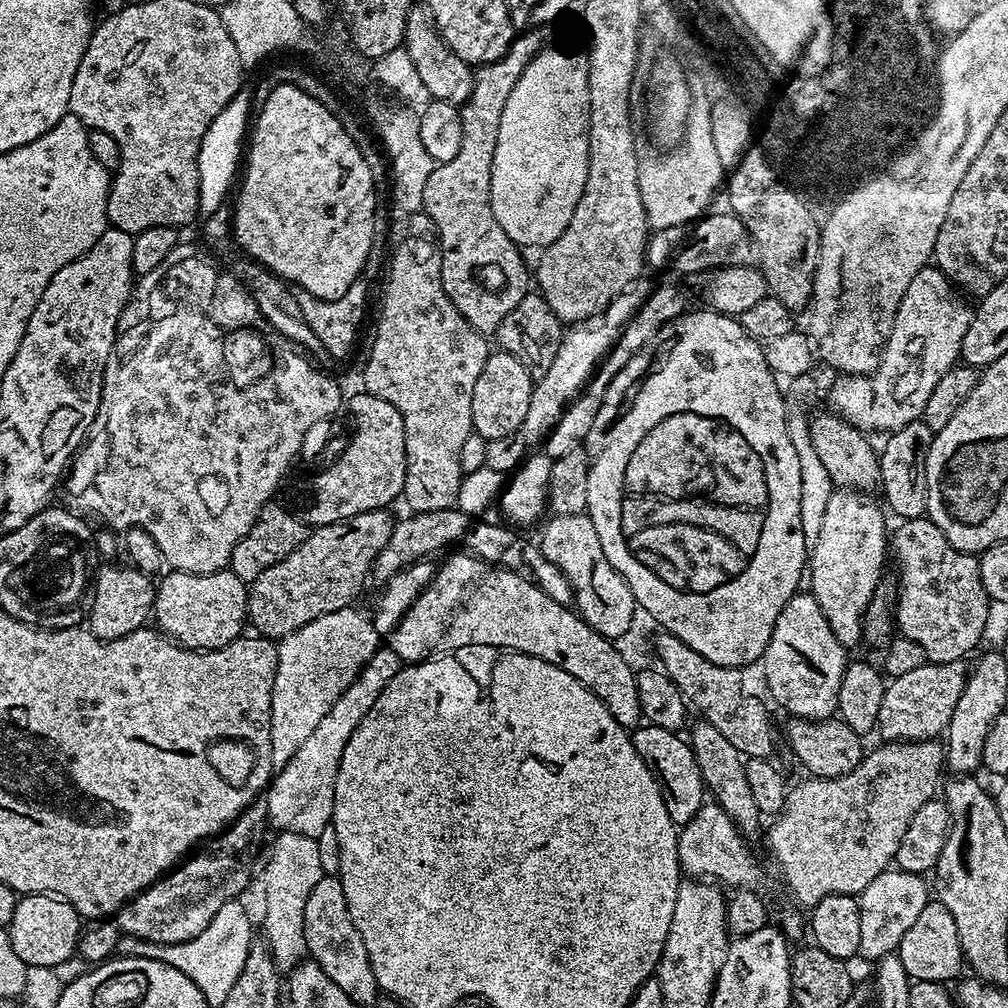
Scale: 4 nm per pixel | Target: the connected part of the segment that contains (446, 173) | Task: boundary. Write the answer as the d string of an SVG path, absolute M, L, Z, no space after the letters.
M529 30L522 36L518 36L508 52L502 58L498 58L489 64L479 65L475 69L474 90L470 92L470 98L466 103L459 105L462 114L462 147L458 154L450 158L450 162L437 164L436 169L430 174L426 182L426 194L424 195L423 211L434 222L438 233L440 245L440 257L442 258L442 286L446 294L458 306L458 310L480 332L491 333L497 324L522 302L522 298L530 290L530 268L524 265L520 257L521 249L498 226L498 218L494 218L494 210L490 202L490 174L494 166L494 146L498 146L498 122L502 122L502 110L506 110L506 98L510 98L510 90L518 82L522 70L532 61L533 56L539 54L545 47L543 31Z

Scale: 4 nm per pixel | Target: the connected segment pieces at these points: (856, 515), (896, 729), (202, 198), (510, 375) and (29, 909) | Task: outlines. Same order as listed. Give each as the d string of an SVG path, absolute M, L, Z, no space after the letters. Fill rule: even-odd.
M860 490L833 491L830 502L826 502L826 518L822 518L822 530L818 530L818 542L810 548L810 576L812 572L812 597L822 606L832 633L845 649L852 650L861 643L864 634L864 611L872 601L874 590L880 585L884 568L884 555L890 552L890 528L884 525L886 512L879 503L872 504L871 495Z
M955 660L946 663L929 662L907 674L893 677L885 687L879 710L879 735L882 734L882 738L888 742L937 739L953 717L969 673L964 660Z
M241 88L238 94L223 107L222 112L214 118L209 129L206 130L206 134L203 135L202 145L199 147L198 152L198 214L201 217L209 216L215 210L218 210L218 206L226 202L226 194L230 190L231 181L235 174L237 177L242 162L248 127L252 116L252 113L250 114L251 106L251 94L248 92L248 89ZM239 162L240 165L238 166Z
M503 350L491 353L478 374L472 399L472 426L483 440L506 438L506 434L520 432L530 410L530 398L534 387L533 373L518 358Z
M24 894L17 899L14 918L7 927L10 945L18 958L29 969L44 968L51 970L60 962L74 956L76 943L80 937L82 917L59 896L47 894Z

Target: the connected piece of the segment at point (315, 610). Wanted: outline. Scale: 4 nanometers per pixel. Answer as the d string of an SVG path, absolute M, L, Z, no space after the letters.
M375 508L354 514L354 518L313 527L294 554L286 554L282 562L274 562L270 570L262 570L258 578L250 581L247 623L251 627L253 624L259 635L279 642L306 626L306 622L349 607L370 580L376 555L390 542L394 527L394 516L390 513Z

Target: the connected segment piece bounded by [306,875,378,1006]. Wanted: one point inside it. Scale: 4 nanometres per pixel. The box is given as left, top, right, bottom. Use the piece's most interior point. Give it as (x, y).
(333, 941)

